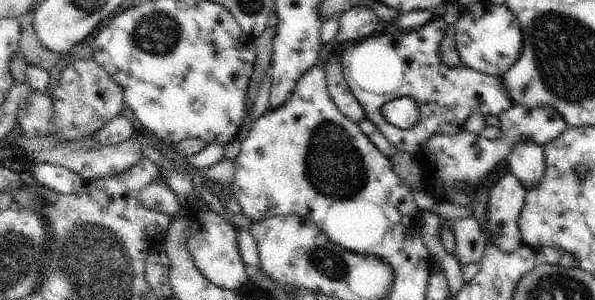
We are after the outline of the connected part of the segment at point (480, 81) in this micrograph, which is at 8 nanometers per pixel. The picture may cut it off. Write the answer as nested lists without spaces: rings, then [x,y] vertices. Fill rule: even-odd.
[[[437,17],[423,25],[419,31],[385,33],[379,37],[365,37],[357,43],[347,43],[337,49],[337,59],[341,63],[341,73],[357,97],[359,105],[381,135],[397,147],[401,153],[411,153],[413,157],[421,153],[425,141],[435,135],[455,137],[463,131],[465,121],[471,113],[481,113],[485,117],[497,117],[499,113],[513,107],[499,77],[489,77],[467,67],[445,67],[437,55],[437,45],[445,35],[447,23]],[[399,97],[413,97],[419,105],[419,123],[411,129],[399,129],[385,121],[381,107]]]

